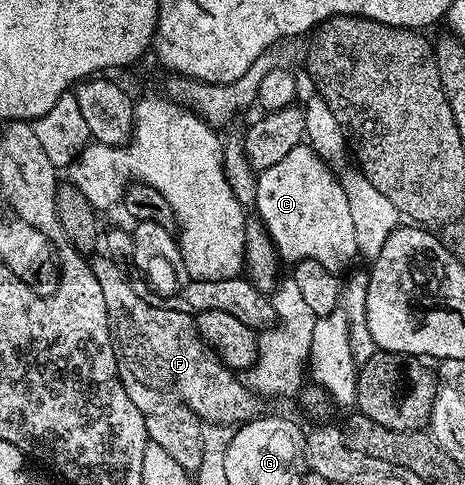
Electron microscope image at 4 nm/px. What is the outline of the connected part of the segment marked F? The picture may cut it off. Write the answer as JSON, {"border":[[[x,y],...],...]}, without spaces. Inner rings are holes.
{"border":[[[105,254],[98,255],[90,260],[90,269],[96,274],[96,282],[100,282],[100,290],[104,293],[104,306],[108,306],[110,340],[114,344],[118,377],[122,379],[124,390],[128,390],[128,398],[132,398],[138,408],[145,409],[146,388],[150,392],[159,392],[162,396],[174,396],[170,398],[186,406],[206,424],[239,426],[257,417],[260,412],[259,397],[249,390],[239,377],[237,380],[234,377],[237,375],[199,338],[194,317],[165,306],[157,308],[156,305],[149,304],[144,297],[138,296],[137,290],[126,281],[121,263],[115,262]]]}

